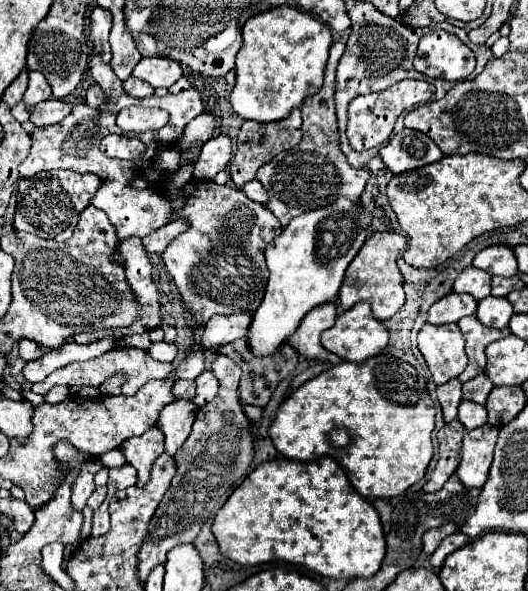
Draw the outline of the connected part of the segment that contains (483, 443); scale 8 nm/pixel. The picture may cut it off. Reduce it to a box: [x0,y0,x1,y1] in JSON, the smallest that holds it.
[455,423,499,489]

